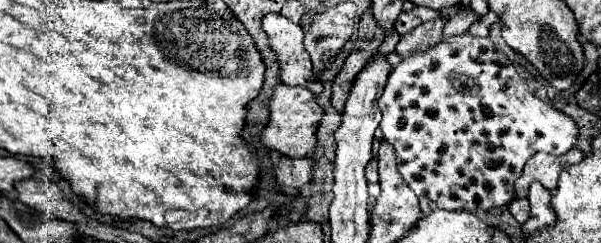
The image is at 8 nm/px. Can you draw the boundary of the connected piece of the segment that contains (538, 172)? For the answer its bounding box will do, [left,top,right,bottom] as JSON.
[515,148,583,196]

